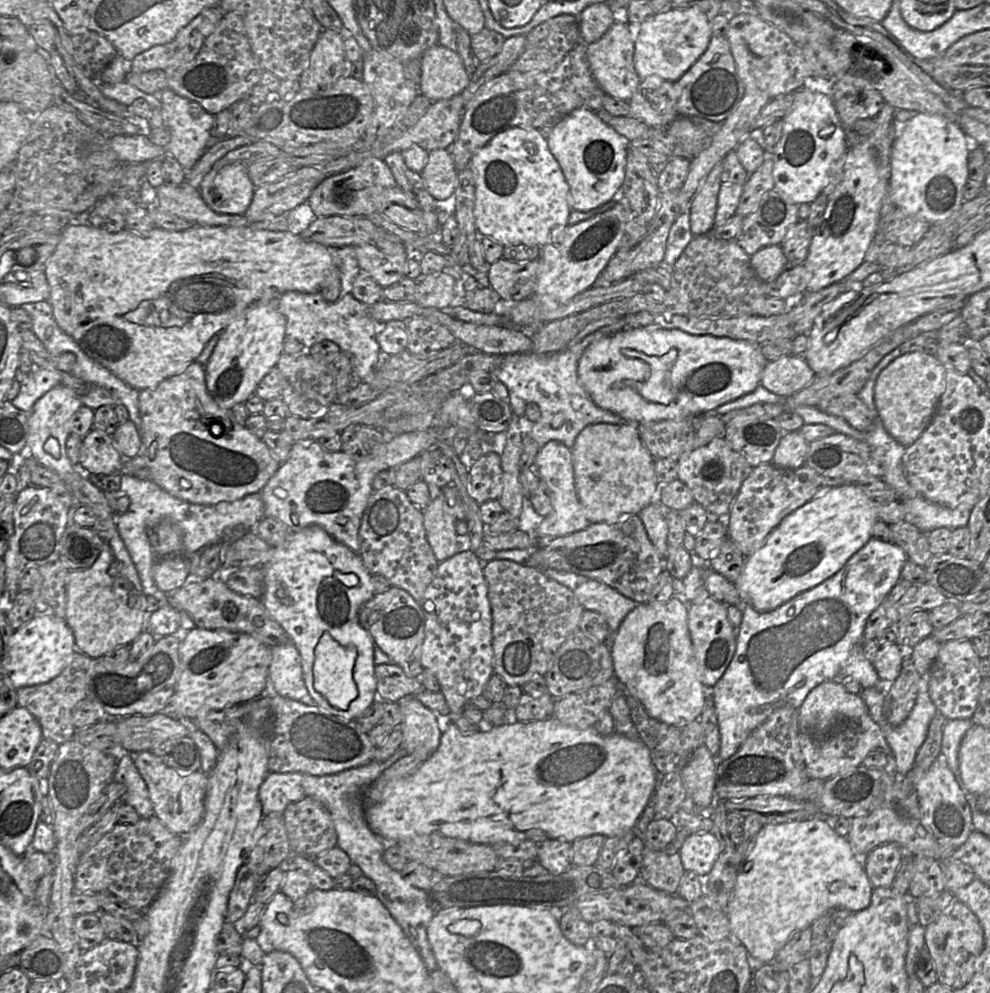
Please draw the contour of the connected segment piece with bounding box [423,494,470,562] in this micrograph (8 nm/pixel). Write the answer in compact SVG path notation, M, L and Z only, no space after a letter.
M435 495L428 506L423 510L423 521L426 538L431 546L431 549L439 562L442 562L455 554L470 549L470 537L467 534L459 535L455 530L456 519L451 514L444 496Z

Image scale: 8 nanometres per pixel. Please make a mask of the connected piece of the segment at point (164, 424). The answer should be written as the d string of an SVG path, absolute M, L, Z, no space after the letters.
M192 362L181 374L163 380L154 388L141 390L139 412L141 446L138 455L149 460L153 482L186 502L215 505L260 493L281 465L261 438L237 422L232 410L216 403L206 387L204 366L198 362Z

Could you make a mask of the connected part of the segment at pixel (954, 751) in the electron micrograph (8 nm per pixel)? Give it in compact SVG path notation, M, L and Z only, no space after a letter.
M971 719L946 720L943 726L941 754L961 787L963 785L960 777L958 753L961 742L971 726Z

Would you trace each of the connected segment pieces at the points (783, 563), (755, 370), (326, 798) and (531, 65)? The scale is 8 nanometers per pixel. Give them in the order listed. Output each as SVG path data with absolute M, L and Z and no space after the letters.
M843 484L822 492L821 494L814 497L813 499L799 507L797 510L786 516L766 538L762 546L757 549L752 555L746 557L742 572L739 578L733 583L738 590L743 603L751 605L755 610L761 613L770 612L778 608L785 602L789 601L796 595L821 584L822 582L836 574L839 570L841 570L846 562L872 538L873 526L877 520L878 516L876 511L876 501L869 498L858 484Z
M657 325L622 330L589 344L578 362L579 380L600 408L622 417L626 423L680 420L715 410L718 406L752 392L768 363L761 344L728 337L691 335Z
M398 748L388 759L372 761L365 766L350 768L336 774L313 776L300 772L270 772L259 789L259 800L263 815L284 814L287 806L312 798L321 802L330 813L337 833L337 847L346 852L352 863L358 865L364 876L373 880L376 885L376 896L388 909L392 917L400 925L406 936L418 951L428 973L438 969L427 937L427 928L435 911L430 907L430 896L425 890L408 883L393 870L383 858L387 842L376 835L368 826L364 808L364 792L382 773L399 758L407 755L403 748Z
M573 15L553 17L526 34L524 49L508 70L549 71L580 41L578 17Z

